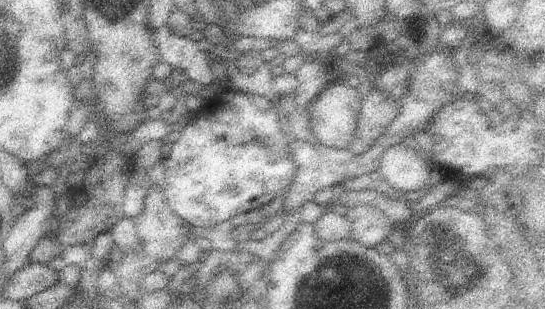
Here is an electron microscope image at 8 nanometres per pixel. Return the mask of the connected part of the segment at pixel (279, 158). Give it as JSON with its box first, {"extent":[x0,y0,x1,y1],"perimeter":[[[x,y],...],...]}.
{"extent":[163,88,297,230],"perimeter":[[[225,88],[220,90],[214,96],[211,96],[208,100],[203,101],[203,105],[199,108],[197,116],[193,122],[189,123],[185,128],[180,130],[180,137],[171,149],[169,157],[164,162],[164,184],[163,192],[166,201],[169,203],[171,210],[184,218],[193,229],[202,228],[203,230],[209,228],[209,226],[215,226],[220,222],[229,220],[240,214],[251,212],[251,210],[258,211],[263,205],[268,204],[276,196],[281,195],[291,184],[297,168],[291,155],[291,146],[287,143],[284,132],[282,131],[282,118],[280,115],[280,109],[277,105],[273,104],[266,96],[256,95],[253,93],[246,93],[243,91],[237,91],[235,88]]]}

